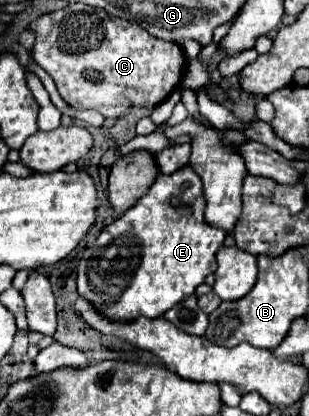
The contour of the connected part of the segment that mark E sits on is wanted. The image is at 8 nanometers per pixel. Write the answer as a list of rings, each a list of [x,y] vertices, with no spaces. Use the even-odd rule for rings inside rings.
[[[187,165],[171,175],[159,175],[157,181],[151,185],[151,189],[119,219],[109,223],[95,243],[83,251],[83,257],[77,265],[77,291],[81,297],[85,297],[97,313],[103,317],[117,321],[117,323],[129,323],[137,317],[161,317],[179,301],[193,295],[195,289],[205,281],[209,273],[215,273],[215,253],[223,245],[225,231],[215,229],[203,221],[203,209],[205,209],[205,197],[201,189],[199,175]],[[189,183],[187,189],[183,185]],[[171,197],[183,199],[189,207],[175,209],[171,207]]]

